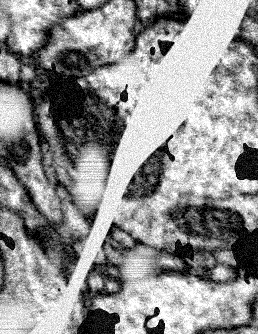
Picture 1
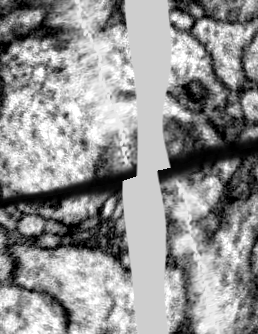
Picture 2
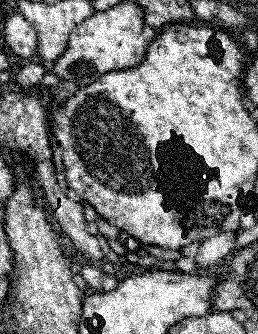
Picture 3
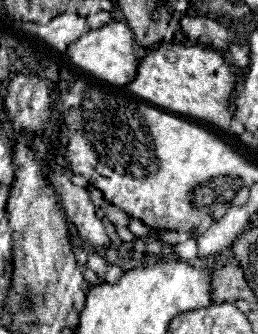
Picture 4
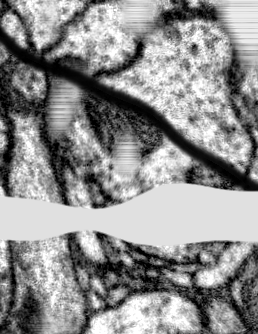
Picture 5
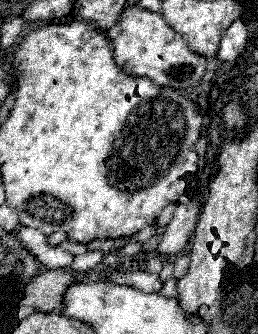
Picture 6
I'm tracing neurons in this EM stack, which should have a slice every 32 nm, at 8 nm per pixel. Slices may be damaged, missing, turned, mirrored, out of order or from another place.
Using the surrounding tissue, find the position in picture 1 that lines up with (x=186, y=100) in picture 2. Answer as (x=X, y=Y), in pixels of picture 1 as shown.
(x=81, y=71)

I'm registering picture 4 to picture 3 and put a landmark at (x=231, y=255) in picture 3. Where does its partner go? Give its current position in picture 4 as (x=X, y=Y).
(x=239, y=237)

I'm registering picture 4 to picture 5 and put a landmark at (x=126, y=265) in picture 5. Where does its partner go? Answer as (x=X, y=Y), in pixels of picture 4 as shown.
(x=127, y=241)

